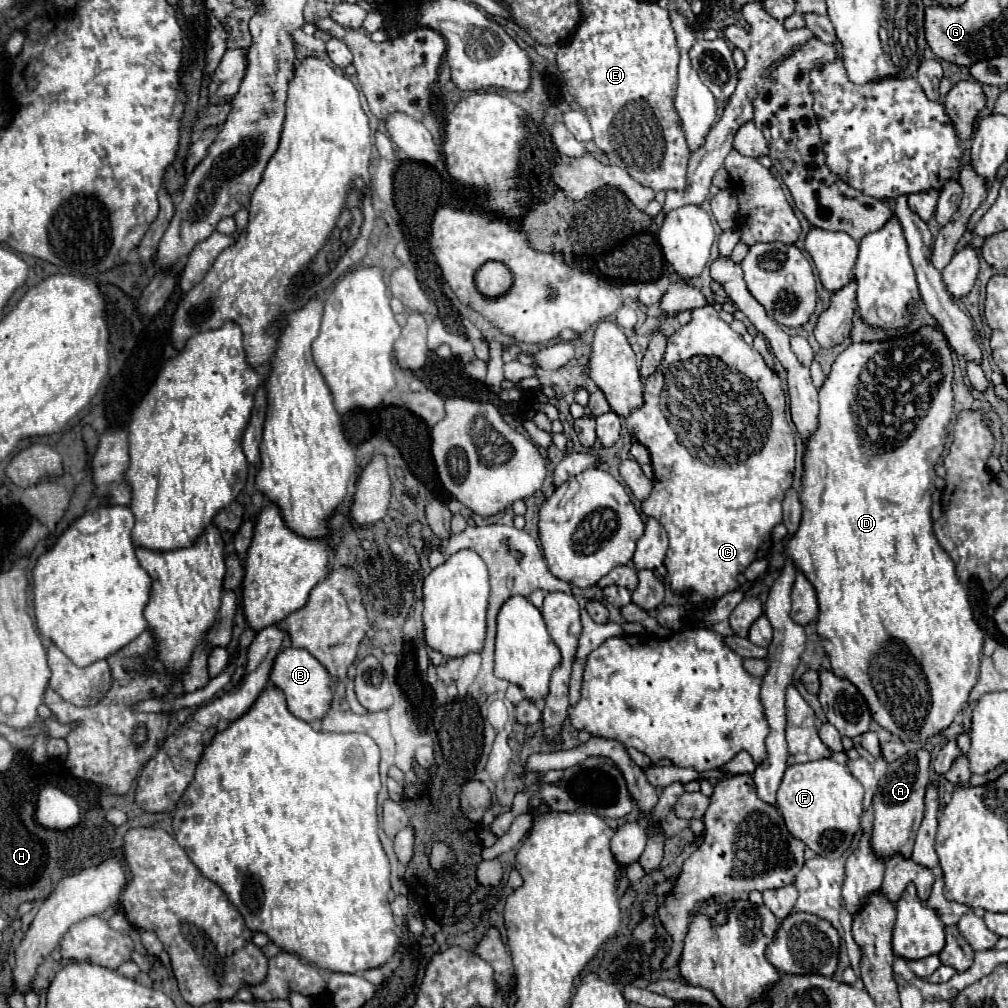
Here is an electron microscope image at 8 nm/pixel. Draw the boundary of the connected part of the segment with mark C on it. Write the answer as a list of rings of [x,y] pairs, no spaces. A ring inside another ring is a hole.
[[[711,304],[709,306],[703,306],[703,308],[695,308],[691,314],[693,314],[691,322],[685,324],[685,326],[681,326],[673,336],[667,338],[667,350],[665,350],[665,356],[663,356],[659,368],[655,370],[653,376],[649,376],[645,380],[643,404],[637,410],[633,410],[633,414],[629,414],[629,418],[625,418],[625,420],[627,420],[629,430],[637,436],[637,440],[651,454],[651,464],[653,464],[655,478],[653,478],[653,492],[643,502],[643,512],[647,516],[653,516],[657,522],[661,522],[663,528],[669,534],[669,550],[667,550],[667,556],[665,556],[667,582],[669,582],[669,586],[671,586],[671,590],[675,594],[681,594],[689,602],[695,602],[697,604],[697,602],[717,600],[723,594],[737,590],[739,588],[737,576],[753,560],[759,560],[759,558],[769,556],[771,546],[773,546],[773,542],[771,542],[771,530],[783,520],[781,502],[783,502],[785,492],[791,488],[791,482],[793,482],[793,470],[795,470],[795,438],[793,438],[791,426],[789,426],[789,422],[785,418],[785,390],[781,386],[779,376],[773,370],[767,368],[763,356],[753,346],[745,344],[745,340],[743,340],[741,334],[733,332],[731,326],[717,316],[717,310]],[[731,376],[735,376],[735,378],[737,376],[747,376],[759,388],[759,392],[763,394],[763,398],[765,398],[767,404],[765,406],[759,406],[757,402],[745,402],[743,400],[743,386],[741,384],[737,386]]]

